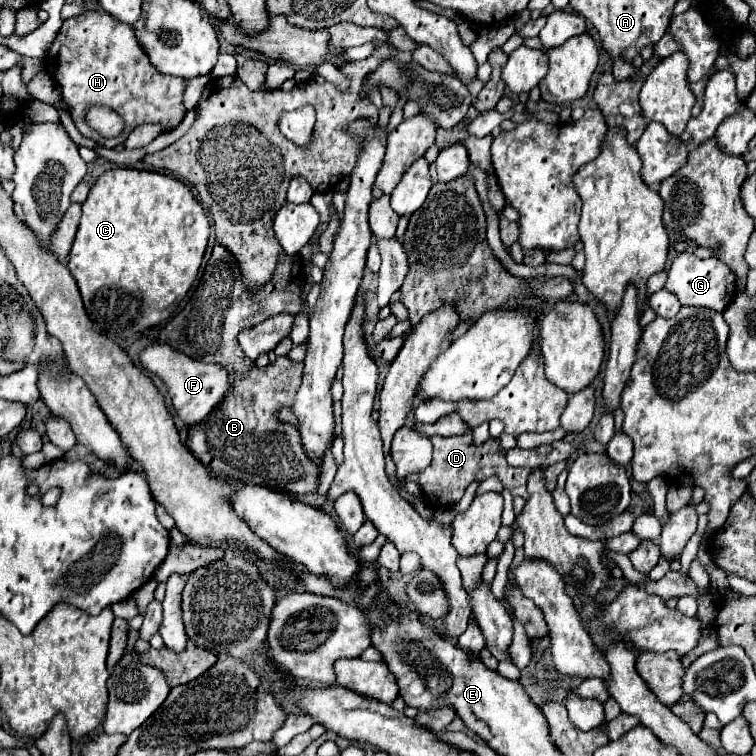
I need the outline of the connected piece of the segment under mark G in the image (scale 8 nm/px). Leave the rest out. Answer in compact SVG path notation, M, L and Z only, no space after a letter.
M682 252L672 262L664 288L670 290L672 294L676 294L682 306L702 306L702 308L712 308L712 310L722 312L730 304L730 300L734 298L736 276L718 258L700 260L694 254L690 254L690 252Z

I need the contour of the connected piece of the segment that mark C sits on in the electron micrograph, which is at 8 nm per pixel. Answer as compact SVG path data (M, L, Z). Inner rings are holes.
M114 168L114 170L108 170L104 172L96 182L94 186L90 188L88 192L88 198L86 202L82 204L82 218L80 218L80 226L78 226L78 232L76 232L76 240L72 244L72 250L70 250L70 256L68 256L68 270L70 274L74 276L78 288L80 288L80 294L82 294L82 300L84 300L84 308L90 316L90 320L94 322L94 326L104 332L106 336L116 336L116 338L130 338L130 336L136 336L140 334L142 330L146 328L152 328L152 326L160 326L164 324L170 314L174 312L174 306L176 302L180 302L186 292L190 290L198 270L200 270L200 264L202 264L202 258L204 258L204 252L206 252L206 242L210 237L210 222L204 214L204 208L198 204L198 200L194 198L192 190L188 186L184 186L182 182L170 178L170 176L164 176L164 174L158 174L158 172L146 172L146 170L132 170L132 168Z

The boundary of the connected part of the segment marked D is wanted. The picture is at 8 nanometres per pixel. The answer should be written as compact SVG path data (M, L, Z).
M468 430L462 436L450 436L450 438L432 436L430 440L434 444L434 458L432 458L430 466L421 472L406 476L406 480L412 480L420 486L424 498L430 500L432 508L448 508L448 506L456 504L472 482L482 482L490 476L498 476L502 480L504 488L512 492L512 496L522 496L524 500L528 500L526 480L530 476L530 470L510 466L506 462L506 452L502 450L498 438L488 438L482 446L476 446L472 442L472 432Z

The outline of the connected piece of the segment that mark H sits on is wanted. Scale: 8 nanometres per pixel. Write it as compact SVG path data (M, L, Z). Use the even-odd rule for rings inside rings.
M102 8L88 10L80 16L64 20L56 40L52 42L44 58L44 68L60 84L62 98L82 136L88 136L106 148L116 148L118 144L122 144L128 134L144 122L160 122L164 124L164 130L170 130L184 118L184 80L160 74L150 64L146 52L142 52L142 48L138 46L134 28L120 20L114 20L114 16L110 16ZM96 104L108 106L122 116L124 130L116 138L104 138L84 122L88 108Z

